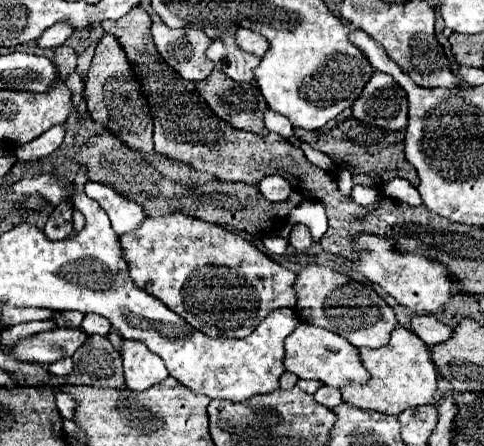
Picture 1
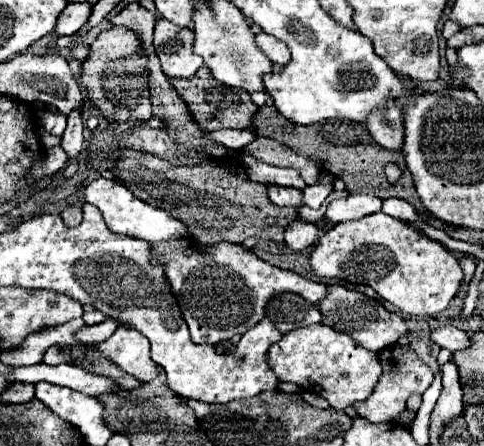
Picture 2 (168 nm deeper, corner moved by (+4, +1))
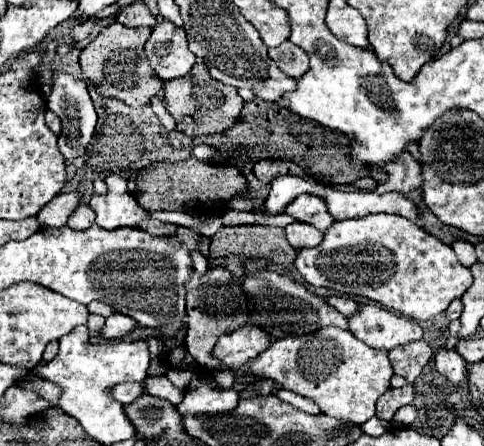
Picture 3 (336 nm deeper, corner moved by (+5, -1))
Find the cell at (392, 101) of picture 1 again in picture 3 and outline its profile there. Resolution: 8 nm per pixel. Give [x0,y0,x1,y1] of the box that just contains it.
[375,151,421,193]

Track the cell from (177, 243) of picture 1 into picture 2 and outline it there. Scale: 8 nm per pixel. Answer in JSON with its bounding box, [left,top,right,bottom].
[154,237,328,345]

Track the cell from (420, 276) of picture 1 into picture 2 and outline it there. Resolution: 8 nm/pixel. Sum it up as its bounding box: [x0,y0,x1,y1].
[310,211,464,317]

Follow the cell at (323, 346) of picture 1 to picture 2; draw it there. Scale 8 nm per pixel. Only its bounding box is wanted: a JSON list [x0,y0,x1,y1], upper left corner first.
[266,323,382,411]

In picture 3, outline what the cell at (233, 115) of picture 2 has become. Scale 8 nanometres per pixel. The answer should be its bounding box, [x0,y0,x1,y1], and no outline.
[163,63,245,137]

